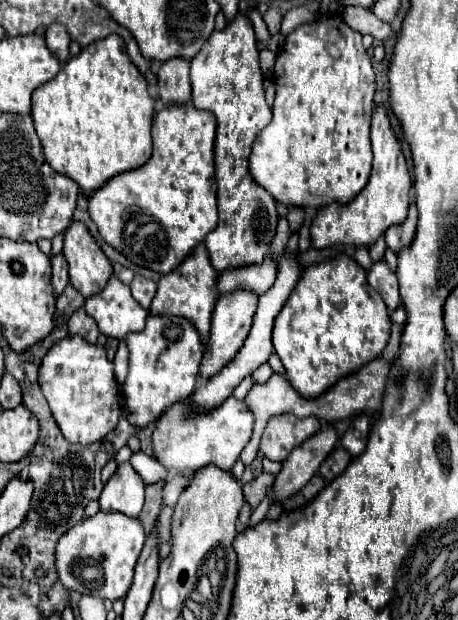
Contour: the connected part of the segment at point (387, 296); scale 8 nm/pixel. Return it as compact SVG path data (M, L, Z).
M385 260L373 262L373 266L367 272L367 282L373 290L377 290L381 294L381 298L387 304L389 312L399 308L401 300L399 300L397 278L395 278L395 272L389 268L389 264Z

